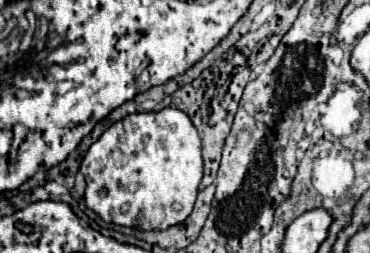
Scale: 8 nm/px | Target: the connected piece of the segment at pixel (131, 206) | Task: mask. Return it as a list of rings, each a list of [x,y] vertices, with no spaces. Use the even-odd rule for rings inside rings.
[[[177,108],[141,114],[135,112],[111,124],[87,150],[87,156],[81,162],[81,174],[87,180],[85,204],[105,222],[133,226],[139,230],[165,230],[181,224],[193,210],[199,182],[203,178],[201,140],[189,116]]]

